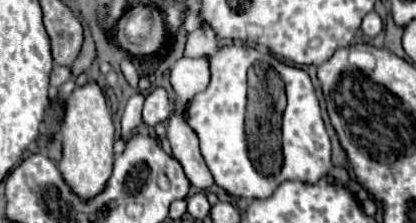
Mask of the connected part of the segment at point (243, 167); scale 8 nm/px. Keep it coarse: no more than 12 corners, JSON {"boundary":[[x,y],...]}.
{"boundary":[[223,46],[185,116],[217,186],[317,184],[331,140],[303,68]]}

